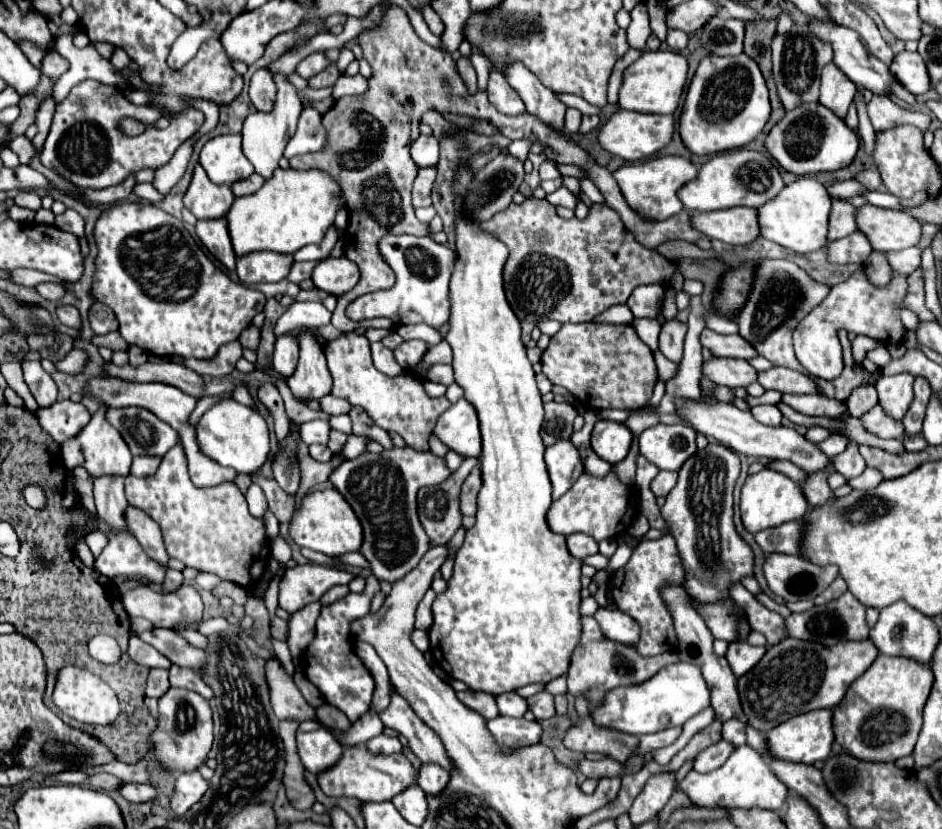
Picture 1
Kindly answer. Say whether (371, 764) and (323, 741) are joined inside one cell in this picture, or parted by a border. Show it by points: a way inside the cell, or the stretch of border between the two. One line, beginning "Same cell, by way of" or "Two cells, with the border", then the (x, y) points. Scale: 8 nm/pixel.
Two cells, with the border (317, 776), (328, 771), (339, 762), (339, 759), (343, 756), (345, 745)

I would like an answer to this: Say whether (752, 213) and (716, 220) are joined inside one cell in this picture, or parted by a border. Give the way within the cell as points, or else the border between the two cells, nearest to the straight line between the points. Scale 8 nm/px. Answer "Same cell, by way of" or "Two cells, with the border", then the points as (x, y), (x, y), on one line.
Same cell, by way of (734, 216)

